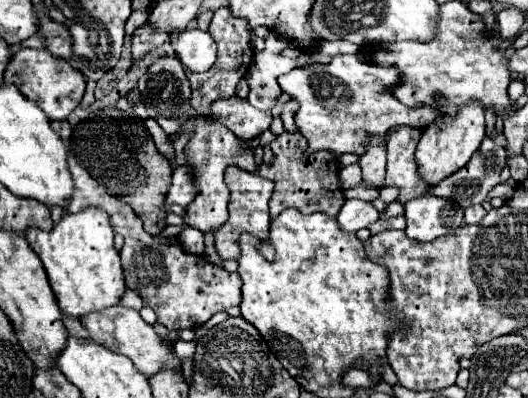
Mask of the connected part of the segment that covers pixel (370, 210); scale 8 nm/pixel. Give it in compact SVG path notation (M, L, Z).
M347 200L337 216L337 222L343 232L357 232L373 224L377 218L379 218L379 212L373 208L371 202Z

